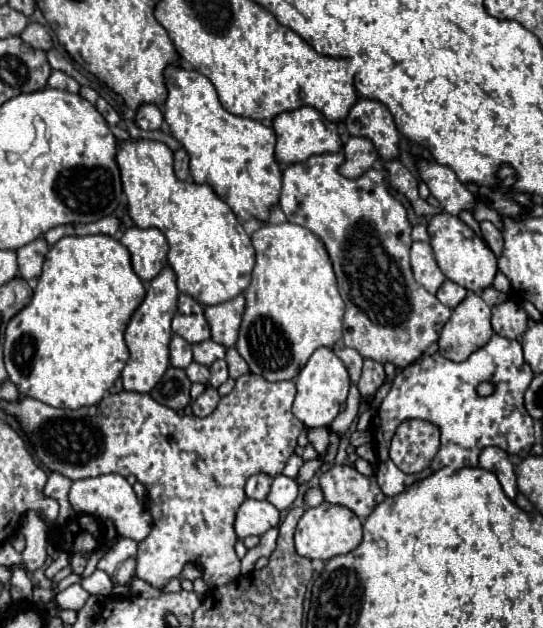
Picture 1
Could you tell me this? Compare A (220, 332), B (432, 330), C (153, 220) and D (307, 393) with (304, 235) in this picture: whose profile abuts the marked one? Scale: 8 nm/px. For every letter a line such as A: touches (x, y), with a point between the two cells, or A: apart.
A: touches (241, 319)
B: touches (332, 267)
C: touches (254, 264)
D: touches (309, 358)

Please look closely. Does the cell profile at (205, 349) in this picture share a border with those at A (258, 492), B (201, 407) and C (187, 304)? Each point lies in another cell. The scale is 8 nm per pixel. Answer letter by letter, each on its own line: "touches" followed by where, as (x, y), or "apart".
A: apart
B: apart
C: apart

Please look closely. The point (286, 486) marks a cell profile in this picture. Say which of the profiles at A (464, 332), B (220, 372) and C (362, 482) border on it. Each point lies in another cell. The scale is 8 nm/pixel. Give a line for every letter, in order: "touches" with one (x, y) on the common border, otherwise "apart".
A: apart
B: apart
C: apart

